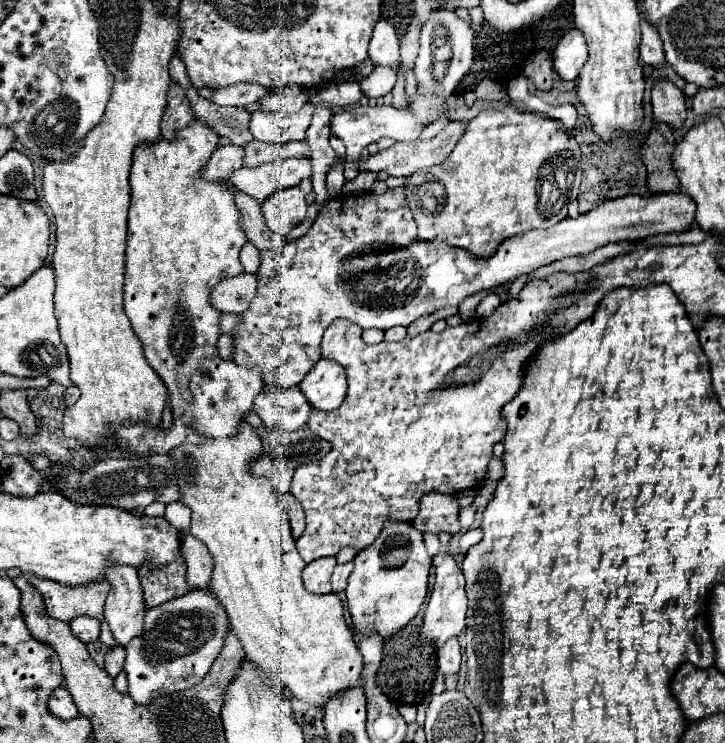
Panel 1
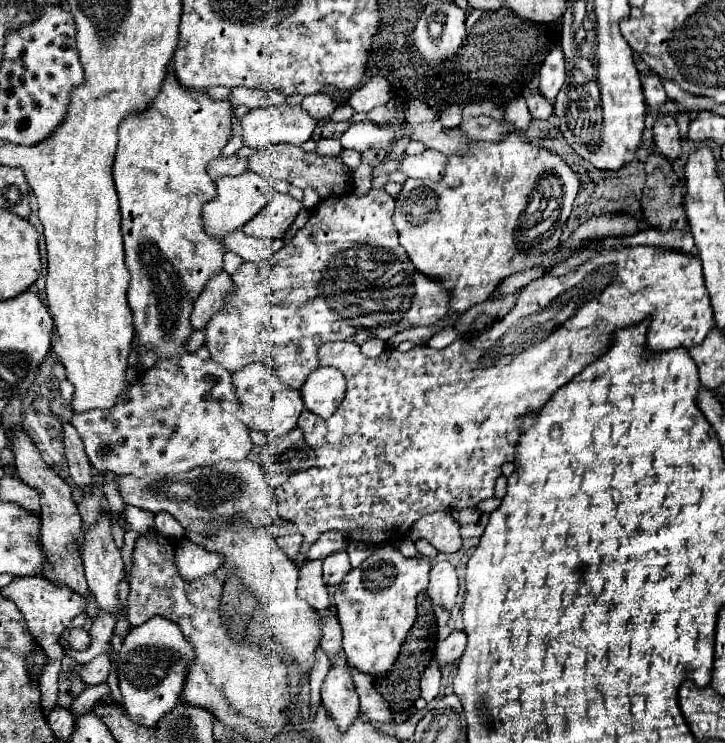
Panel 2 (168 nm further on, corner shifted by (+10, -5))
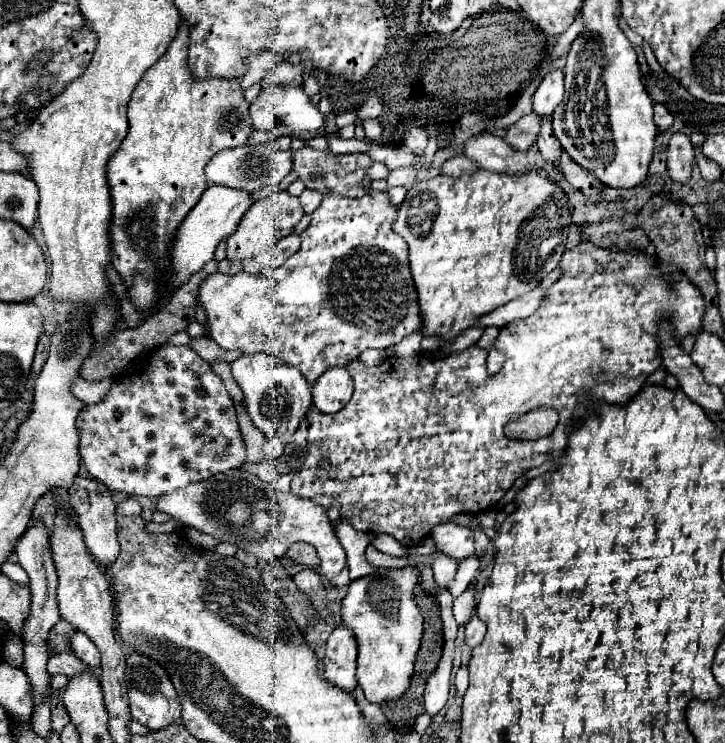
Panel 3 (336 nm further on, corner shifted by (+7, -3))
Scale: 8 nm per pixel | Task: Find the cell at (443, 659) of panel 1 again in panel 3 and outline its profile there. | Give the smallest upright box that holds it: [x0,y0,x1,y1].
[464,616,486,648]

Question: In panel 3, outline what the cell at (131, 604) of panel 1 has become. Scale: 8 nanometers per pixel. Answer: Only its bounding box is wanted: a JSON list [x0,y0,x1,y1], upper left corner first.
[68,476,120,570]

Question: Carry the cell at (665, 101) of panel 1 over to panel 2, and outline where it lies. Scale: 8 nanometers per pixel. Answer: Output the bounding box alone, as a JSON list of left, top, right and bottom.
[653,118,681,160]

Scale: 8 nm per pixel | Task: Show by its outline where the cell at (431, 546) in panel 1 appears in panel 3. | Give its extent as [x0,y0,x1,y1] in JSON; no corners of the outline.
[372,534,408,556]

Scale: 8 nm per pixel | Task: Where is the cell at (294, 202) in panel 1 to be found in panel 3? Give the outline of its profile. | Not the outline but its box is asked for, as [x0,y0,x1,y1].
[226,192,304,260]

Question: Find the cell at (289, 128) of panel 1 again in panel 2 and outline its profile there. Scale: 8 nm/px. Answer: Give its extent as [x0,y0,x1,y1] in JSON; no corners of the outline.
[241,104,317,148]

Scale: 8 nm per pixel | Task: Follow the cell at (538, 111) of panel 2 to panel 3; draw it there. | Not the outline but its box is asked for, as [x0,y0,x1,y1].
[536,118,560,166]

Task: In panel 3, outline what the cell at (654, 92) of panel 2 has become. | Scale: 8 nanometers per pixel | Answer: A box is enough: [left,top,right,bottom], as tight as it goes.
[654,104,672,130]

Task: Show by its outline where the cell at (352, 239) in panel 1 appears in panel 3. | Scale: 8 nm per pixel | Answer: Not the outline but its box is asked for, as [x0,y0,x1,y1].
[198,192,422,382]

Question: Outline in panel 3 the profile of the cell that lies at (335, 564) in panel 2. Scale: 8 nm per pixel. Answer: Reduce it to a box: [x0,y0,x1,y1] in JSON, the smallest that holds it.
[156,468,348,580]

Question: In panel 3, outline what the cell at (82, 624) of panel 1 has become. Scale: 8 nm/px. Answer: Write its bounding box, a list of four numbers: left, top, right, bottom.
[70,632,100,670]

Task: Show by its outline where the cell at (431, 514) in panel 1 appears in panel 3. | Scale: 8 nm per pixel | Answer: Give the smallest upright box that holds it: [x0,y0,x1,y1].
[430,522,474,560]

